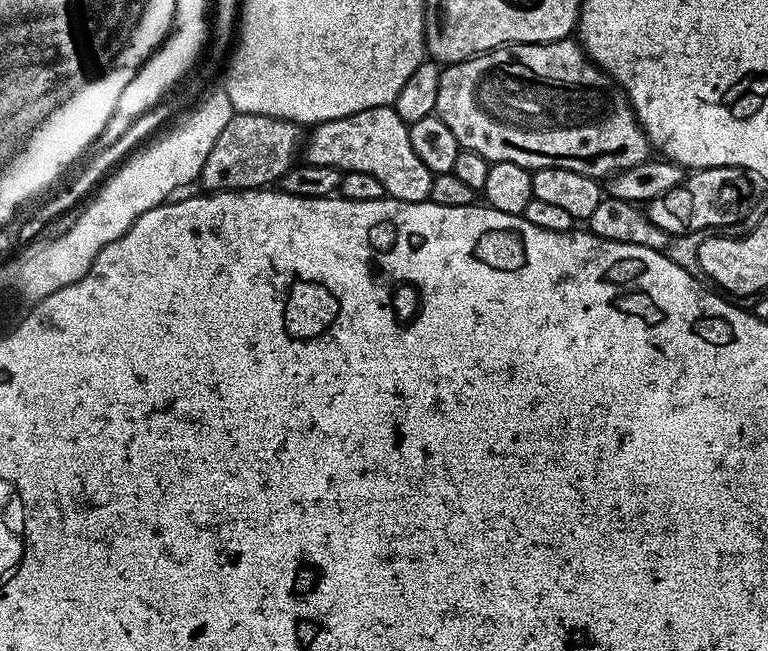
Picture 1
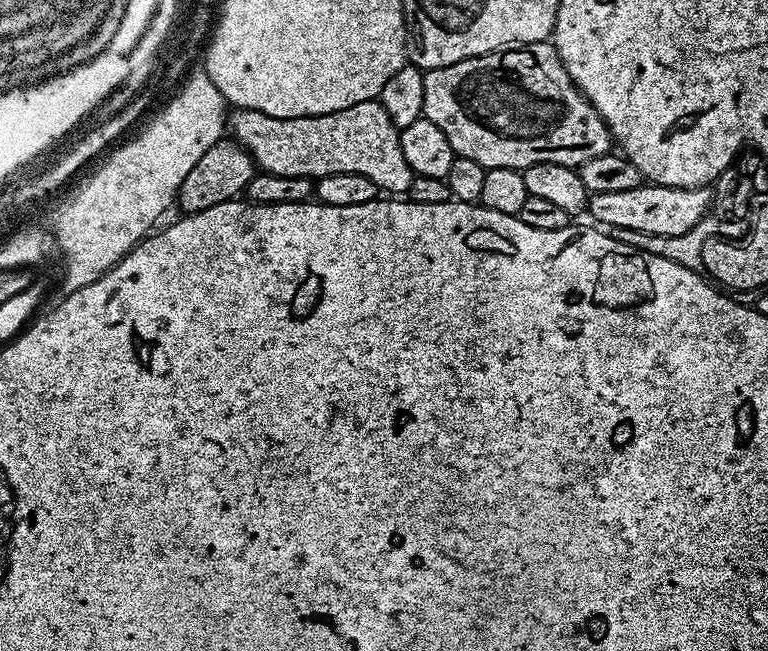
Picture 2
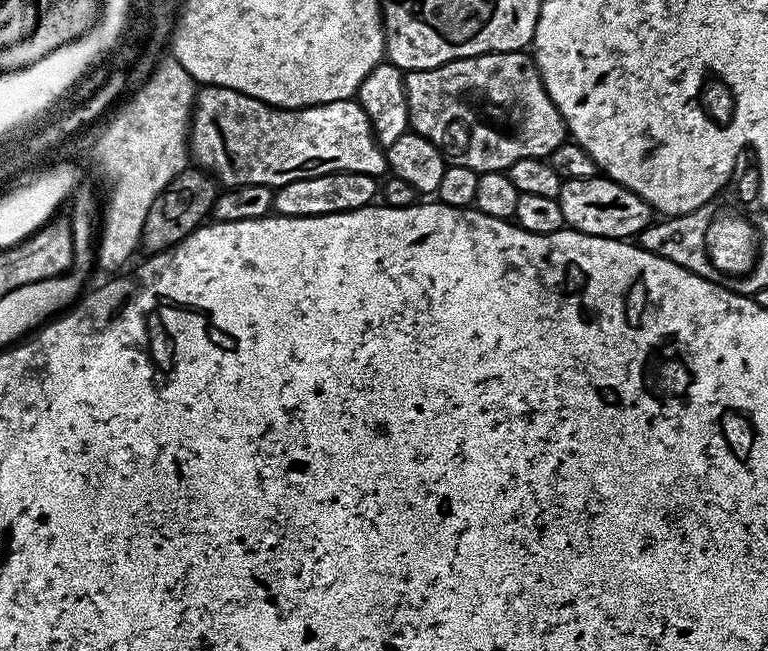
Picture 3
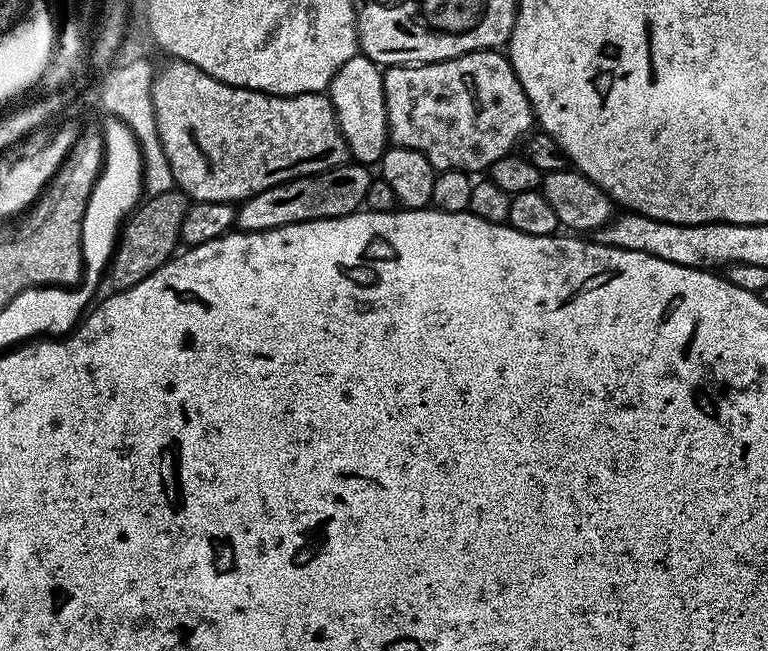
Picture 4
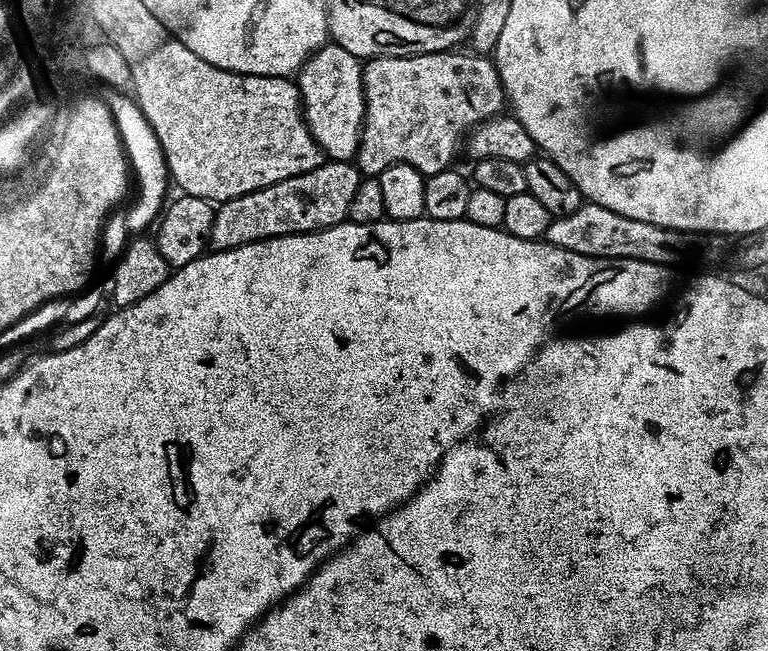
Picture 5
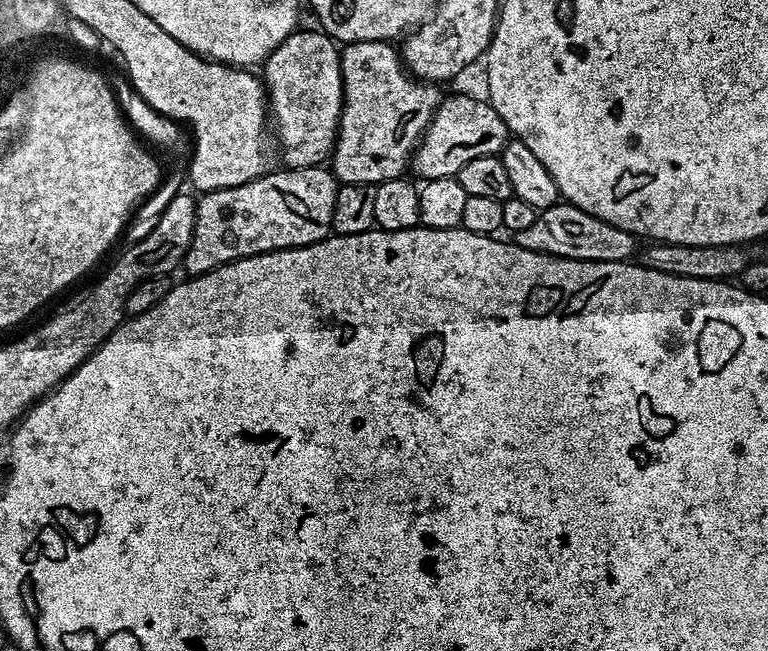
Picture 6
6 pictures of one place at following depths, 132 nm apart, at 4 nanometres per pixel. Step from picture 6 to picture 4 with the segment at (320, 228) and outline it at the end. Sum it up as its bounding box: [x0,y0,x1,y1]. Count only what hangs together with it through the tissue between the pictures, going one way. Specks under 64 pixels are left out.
[235,162,374,232]

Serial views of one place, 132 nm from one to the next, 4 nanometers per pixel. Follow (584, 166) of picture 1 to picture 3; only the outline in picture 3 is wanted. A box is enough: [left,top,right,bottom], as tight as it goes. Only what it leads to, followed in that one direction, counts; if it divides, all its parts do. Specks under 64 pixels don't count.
[404,51,566,173]

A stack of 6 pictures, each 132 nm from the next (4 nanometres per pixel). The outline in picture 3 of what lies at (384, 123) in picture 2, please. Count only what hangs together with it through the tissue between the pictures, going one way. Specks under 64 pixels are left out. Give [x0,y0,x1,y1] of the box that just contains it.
[190,86,388,190]

